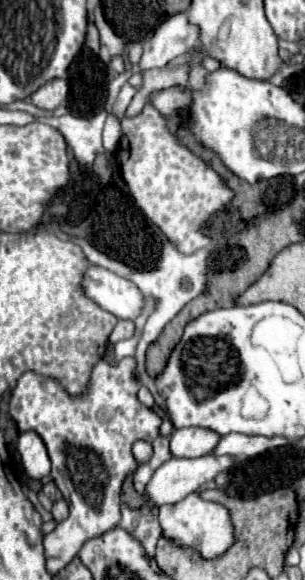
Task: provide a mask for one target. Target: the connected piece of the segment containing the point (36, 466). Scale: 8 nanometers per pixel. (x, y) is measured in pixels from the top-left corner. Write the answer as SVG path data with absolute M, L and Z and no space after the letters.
M22 432L18 440L18 452L22 456L22 466L26 474L34 480L40 480L50 474L50 458L46 444L36 432Z

